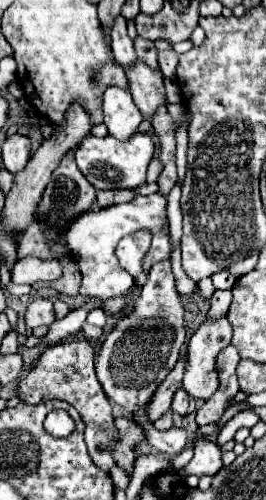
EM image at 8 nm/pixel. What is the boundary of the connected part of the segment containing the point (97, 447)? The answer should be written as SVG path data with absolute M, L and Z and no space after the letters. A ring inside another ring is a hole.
M72 336L72 340L62 340L62 342L46 348L46 352L40 356L40 362L36 364L36 368L30 370L24 378L20 378L18 398L24 404L38 404L38 402L44 402L50 398L58 398L58 400L72 404L78 410L82 422L86 424L86 446L88 446L90 458L94 460L94 464L98 468L102 468L102 472L108 474L110 468L114 466L112 452L108 446L114 444L118 432L114 430L112 406L110 406L106 394L102 392L102 386L96 380L96 374L90 372L90 370L94 370L92 358L94 358L94 348L84 336Z

